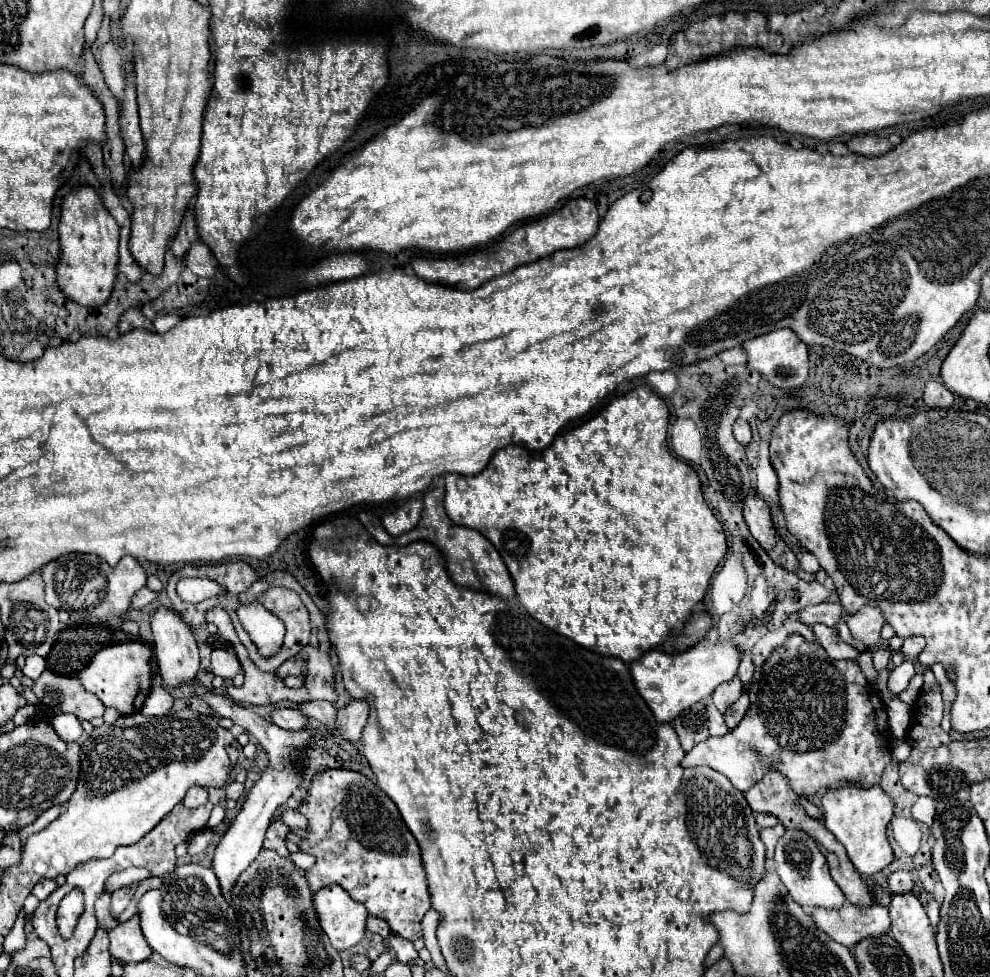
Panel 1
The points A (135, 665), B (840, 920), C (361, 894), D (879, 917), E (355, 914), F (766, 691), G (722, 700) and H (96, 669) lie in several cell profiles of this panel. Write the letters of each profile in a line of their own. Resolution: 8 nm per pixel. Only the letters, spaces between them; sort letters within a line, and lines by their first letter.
A H
B D
C
E
F
G

